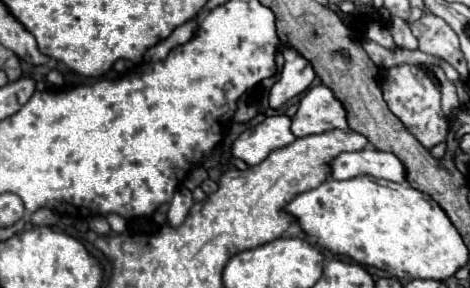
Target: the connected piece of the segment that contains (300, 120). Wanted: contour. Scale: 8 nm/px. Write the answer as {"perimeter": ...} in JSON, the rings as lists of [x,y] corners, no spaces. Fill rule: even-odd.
{"perimeter":[[[319,84],[301,98],[295,116],[291,118],[291,132],[297,138],[303,138],[333,128],[347,130],[347,116],[343,116],[343,104],[339,104],[339,100]]]}

